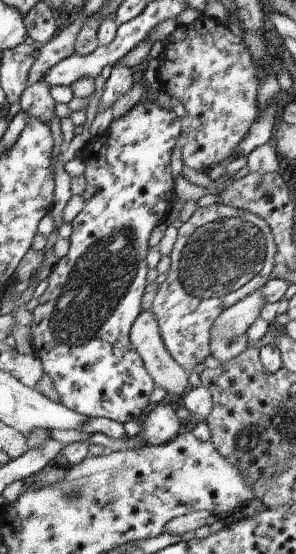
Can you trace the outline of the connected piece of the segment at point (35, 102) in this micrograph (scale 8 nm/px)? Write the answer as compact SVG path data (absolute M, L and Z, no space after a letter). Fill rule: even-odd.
M44 80L25 87L20 96L20 107L30 117L36 117L40 121L51 121L55 114L55 101L50 95L50 85Z

